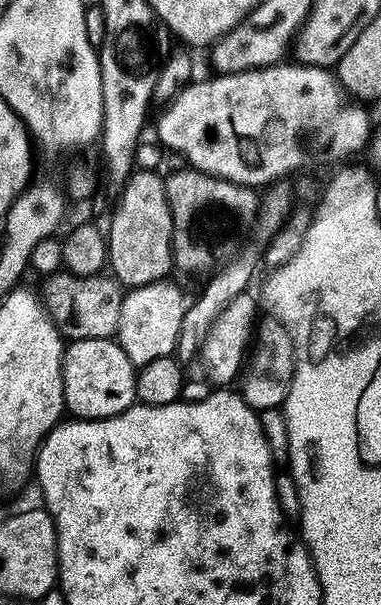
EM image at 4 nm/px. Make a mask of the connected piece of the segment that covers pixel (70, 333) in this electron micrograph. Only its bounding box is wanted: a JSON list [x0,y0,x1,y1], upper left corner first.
[42,271,126,340]

